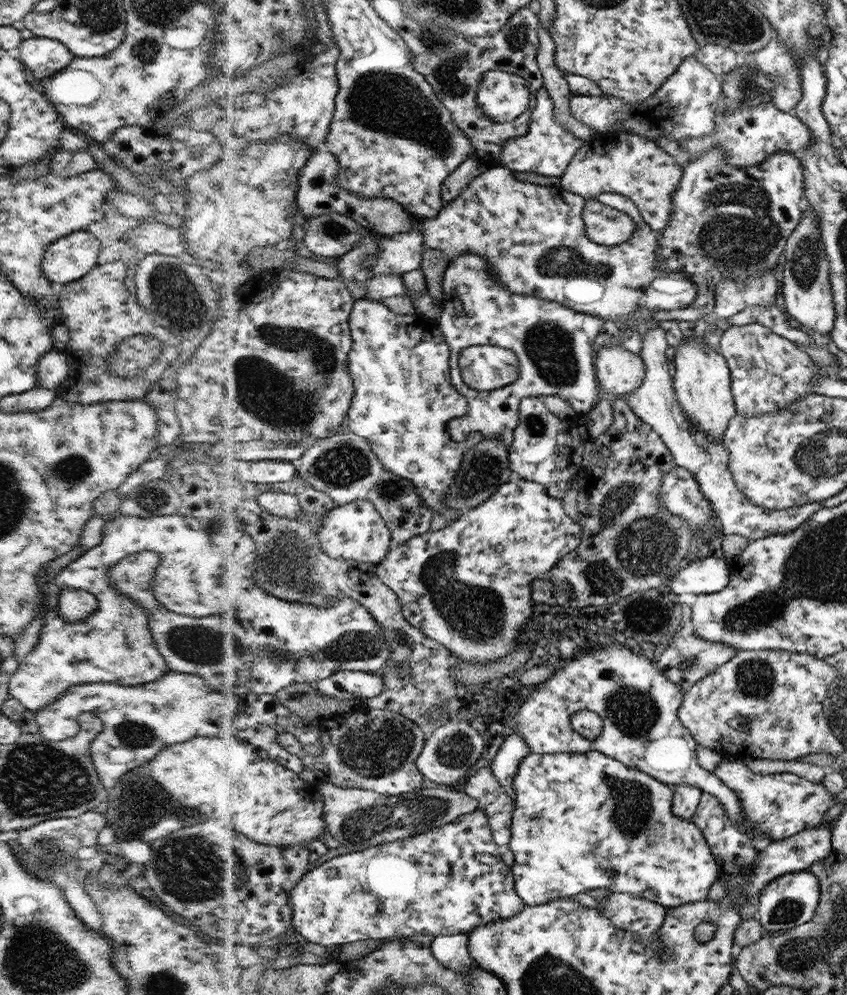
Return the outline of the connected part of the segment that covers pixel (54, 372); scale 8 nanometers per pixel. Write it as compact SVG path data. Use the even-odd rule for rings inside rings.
M50 349L38 359L38 382L36 387L57 389L67 376L68 364L65 354L58 349Z

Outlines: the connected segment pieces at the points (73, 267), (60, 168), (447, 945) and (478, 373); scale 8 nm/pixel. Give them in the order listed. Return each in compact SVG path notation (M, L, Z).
M84 229L60 237L44 253L44 276L53 283L68 285L94 270L100 249L100 240Z
M57 150L51 157L49 163L49 172L53 172L58 176L74 176L94 170L98 166L97 160L92 154L84 150Z
M469 934L439 936L433 940L430 947L442 964L452 970L469 973L472 967L478 967L472 958L469 940Z
M472 346L463 353L461 370L474 390L496 390L518 380L518 357L500 346Z

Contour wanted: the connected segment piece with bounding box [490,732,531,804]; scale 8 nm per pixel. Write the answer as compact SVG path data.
M513 733L501 744L498 753L491 762L494 777L506 789L512 804L515 804L514 778L518 772L519 764L531 753L528 744L521 734Z

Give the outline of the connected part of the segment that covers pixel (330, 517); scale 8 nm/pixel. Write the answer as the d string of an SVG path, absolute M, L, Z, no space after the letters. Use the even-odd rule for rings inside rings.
M360 499L347 505L339 505L327 512L323 518L323 527L319 530L319 539L323 549L334 558L358 560L370 564L381 563L393 546L391 526L372 501Z

